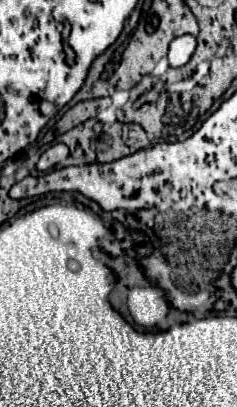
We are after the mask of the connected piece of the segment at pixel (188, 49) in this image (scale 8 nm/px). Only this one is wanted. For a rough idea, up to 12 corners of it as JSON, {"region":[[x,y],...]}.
{"region":[[189,34],[175,38],[167,54],[171,68],[191,60],[197,40]]}

